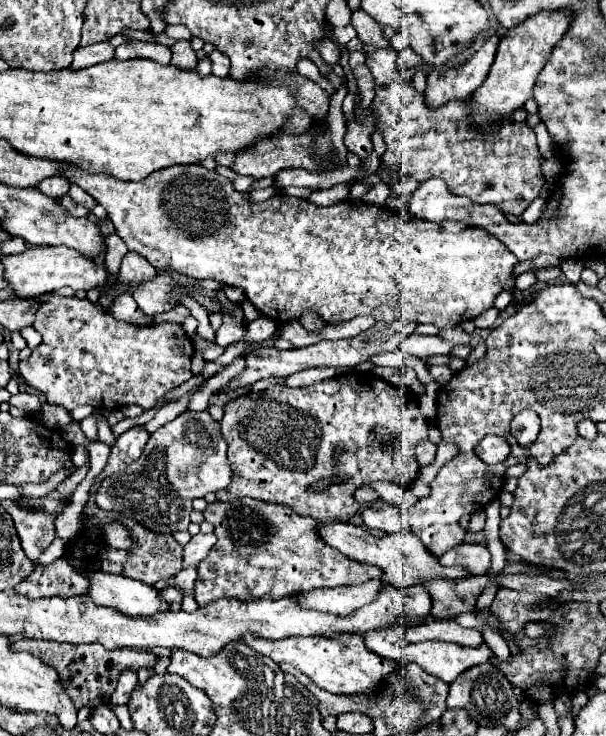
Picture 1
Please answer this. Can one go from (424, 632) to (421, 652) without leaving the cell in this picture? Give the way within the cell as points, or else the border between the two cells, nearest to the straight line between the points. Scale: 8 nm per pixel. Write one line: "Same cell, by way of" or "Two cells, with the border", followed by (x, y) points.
Two cells, with the border (409, 644), (423, 643), (424, 641), (445, 641), (450, 643), (457, 643), (458, 645), (463, 645), (464, 647), (477, 647), (484, 642)

